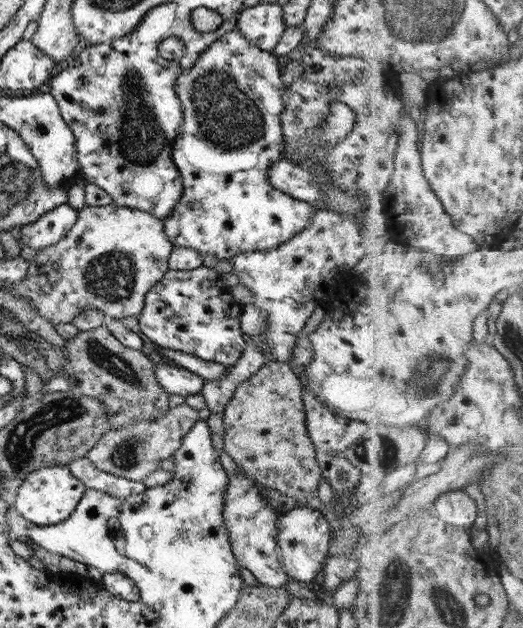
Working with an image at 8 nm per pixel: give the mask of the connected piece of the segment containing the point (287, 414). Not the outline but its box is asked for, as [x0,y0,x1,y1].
[222,362,322,505]

